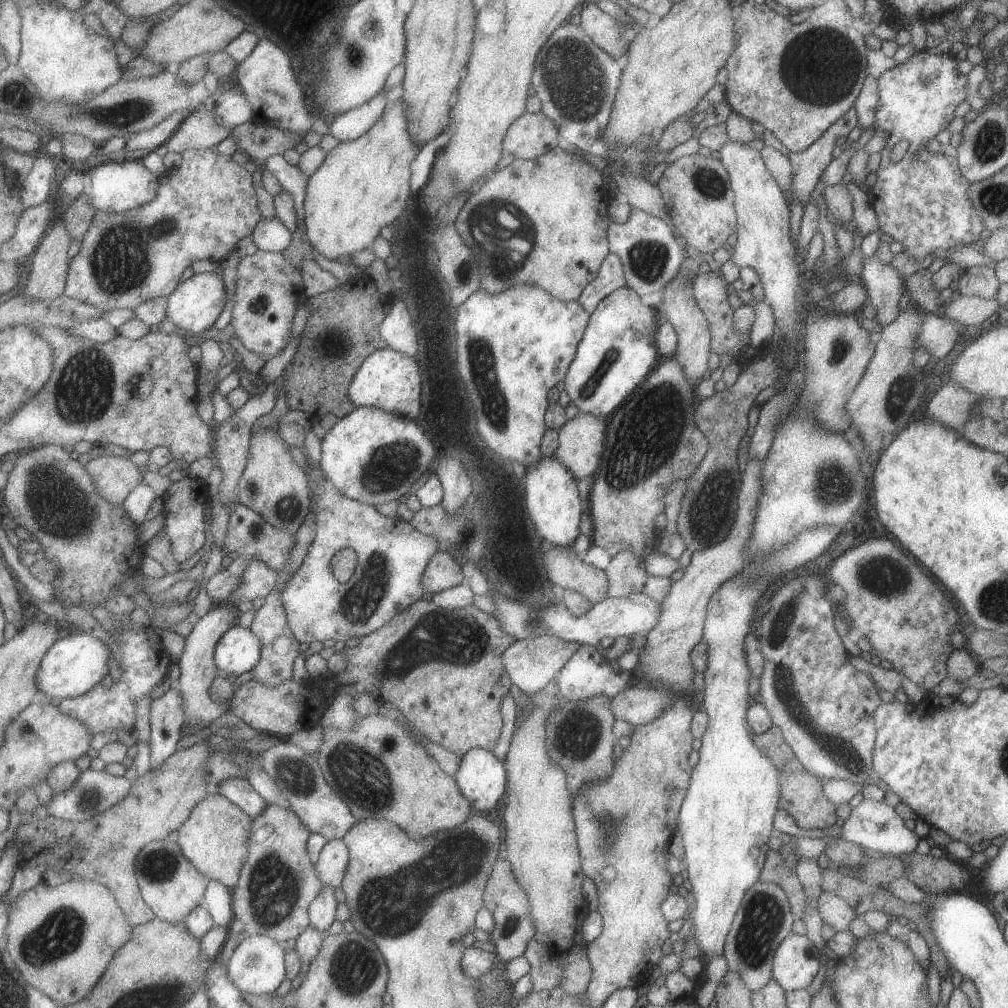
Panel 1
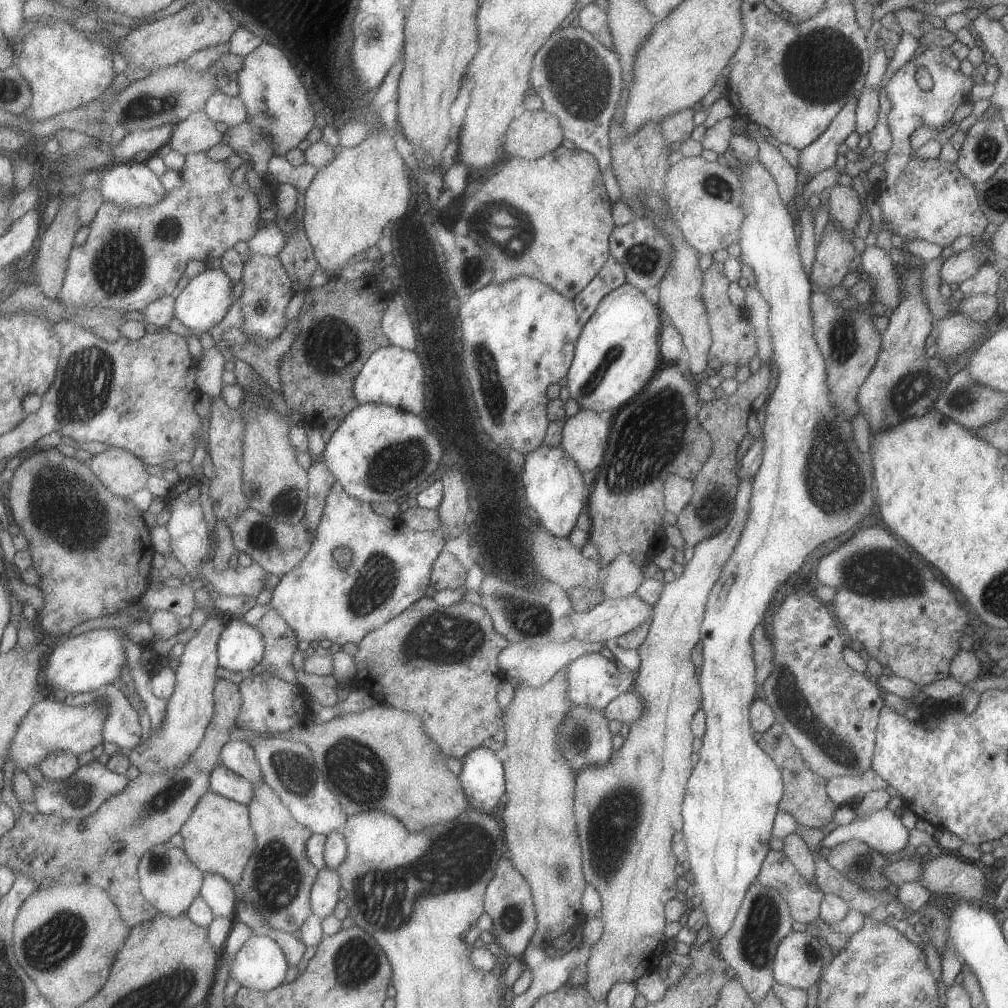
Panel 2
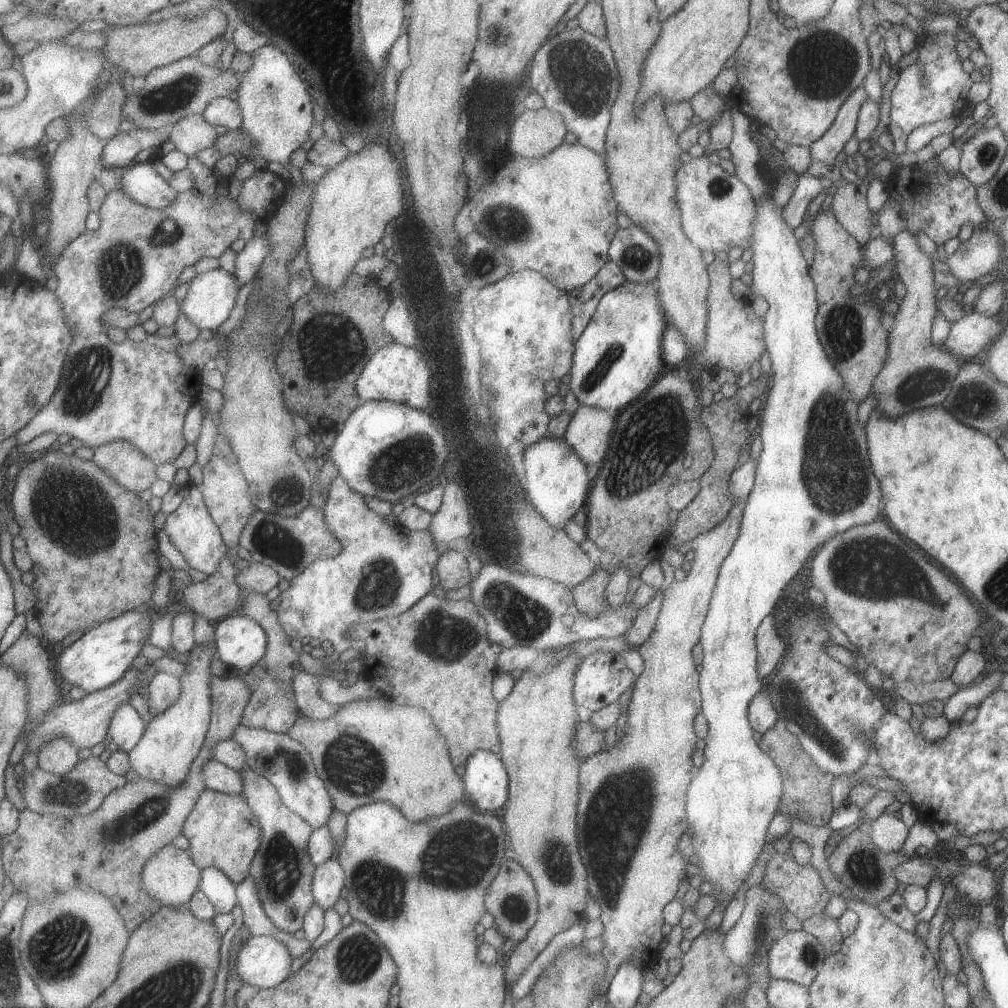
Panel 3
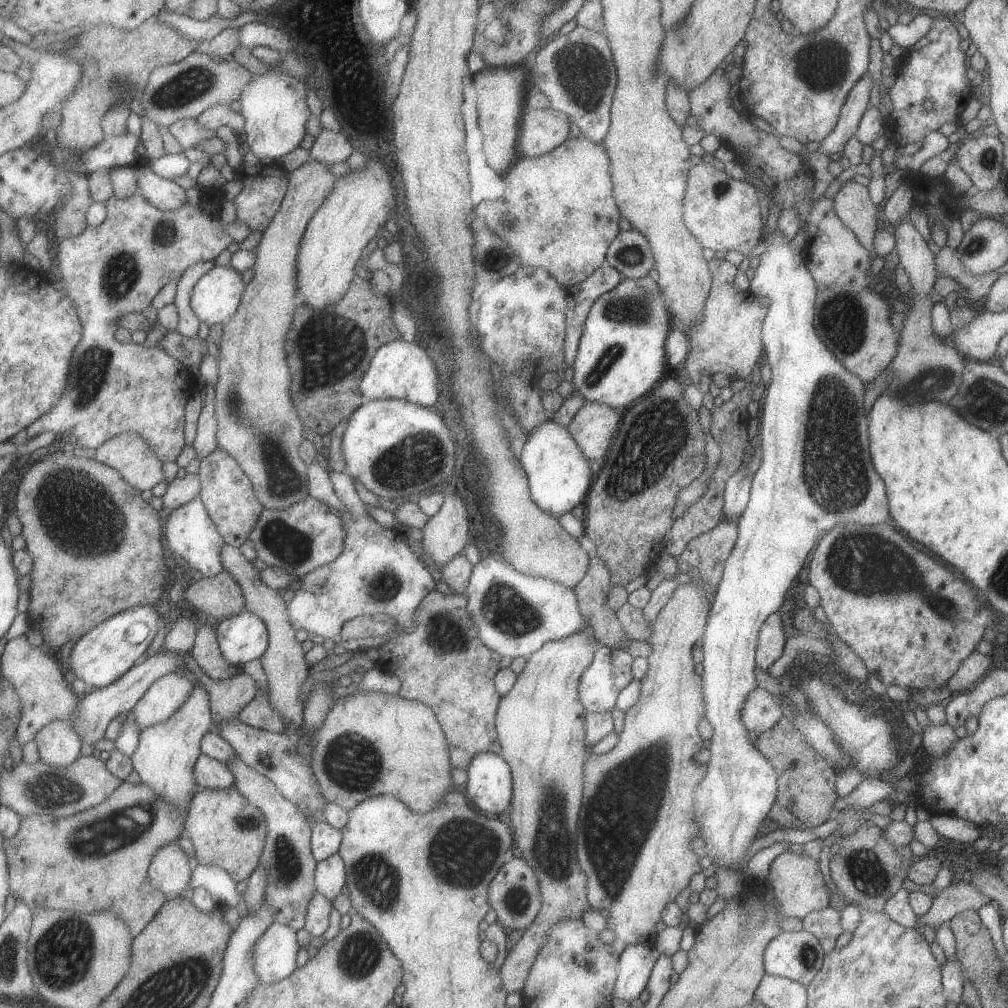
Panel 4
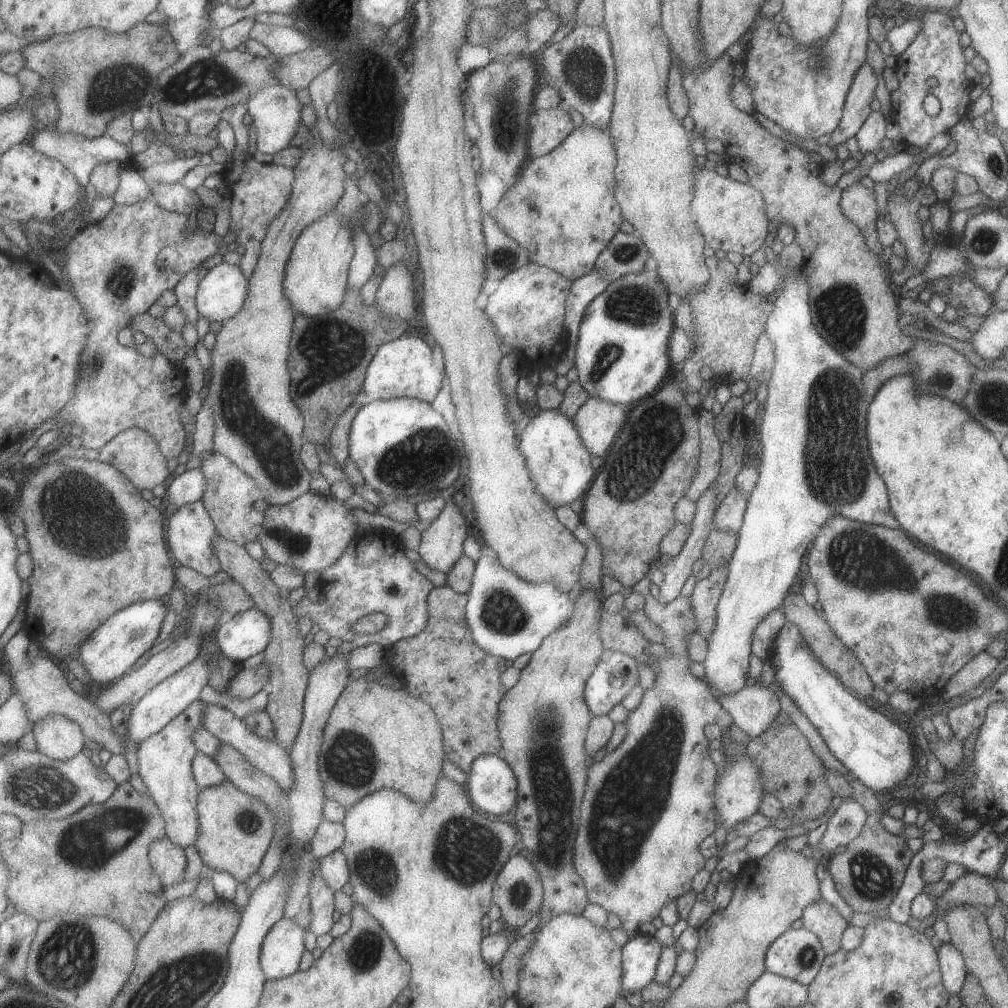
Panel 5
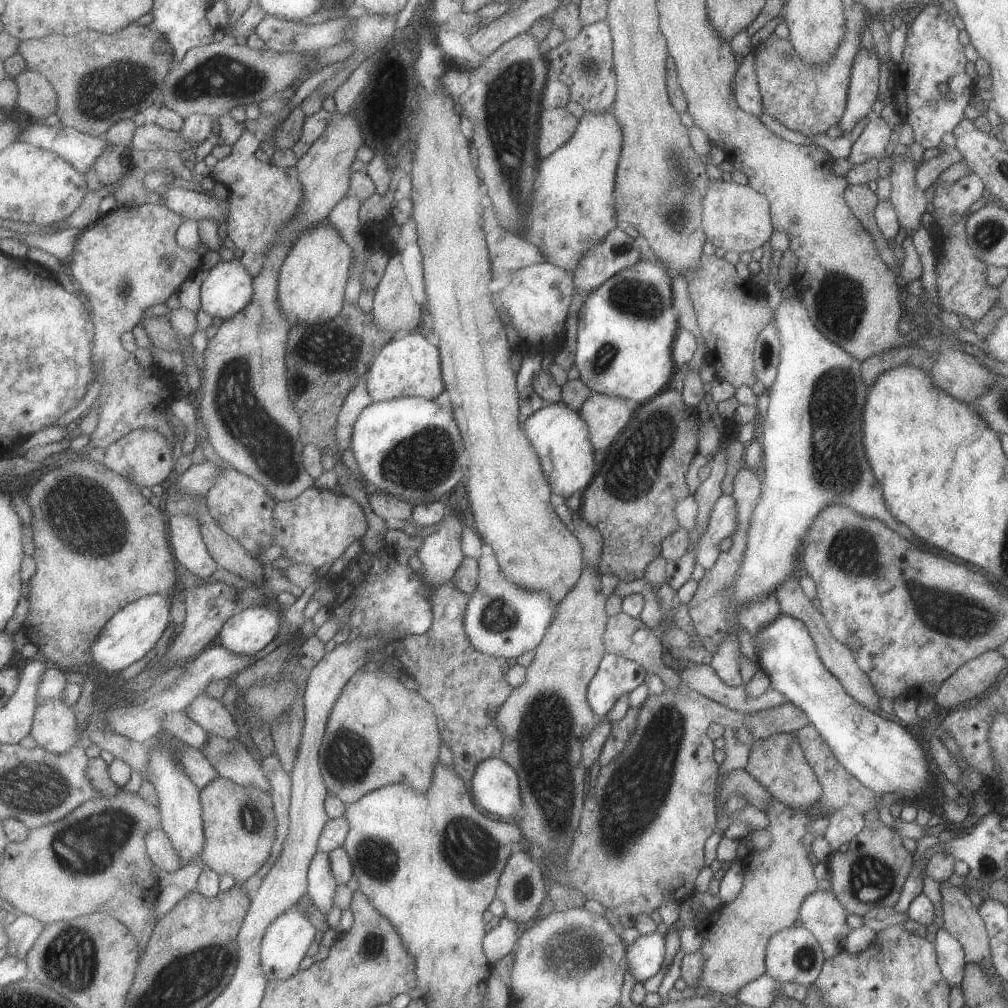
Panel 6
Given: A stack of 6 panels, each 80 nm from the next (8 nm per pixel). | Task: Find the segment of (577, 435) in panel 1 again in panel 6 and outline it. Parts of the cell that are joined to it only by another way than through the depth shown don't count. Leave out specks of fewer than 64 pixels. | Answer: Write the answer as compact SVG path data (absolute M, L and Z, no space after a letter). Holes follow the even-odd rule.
M591 393L577 410L586 424L591 446L605 450L626 427L634 407L619 397Z

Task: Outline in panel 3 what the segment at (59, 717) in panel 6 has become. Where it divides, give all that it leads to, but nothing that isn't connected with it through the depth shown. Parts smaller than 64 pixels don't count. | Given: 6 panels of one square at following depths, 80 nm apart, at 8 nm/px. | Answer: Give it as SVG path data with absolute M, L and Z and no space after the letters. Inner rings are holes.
M57 735L45 741L38 750L40 767L47 772L64 775L79 764L79 749L65 735Z

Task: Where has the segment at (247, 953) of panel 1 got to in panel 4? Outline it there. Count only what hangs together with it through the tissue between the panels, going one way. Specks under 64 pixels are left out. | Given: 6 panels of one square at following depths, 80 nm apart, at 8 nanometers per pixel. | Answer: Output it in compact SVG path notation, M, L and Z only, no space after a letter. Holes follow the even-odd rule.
M275 923L257 941L256 971L263 983L276 983L291 976L297 969L301 950L297 929L285 923Z

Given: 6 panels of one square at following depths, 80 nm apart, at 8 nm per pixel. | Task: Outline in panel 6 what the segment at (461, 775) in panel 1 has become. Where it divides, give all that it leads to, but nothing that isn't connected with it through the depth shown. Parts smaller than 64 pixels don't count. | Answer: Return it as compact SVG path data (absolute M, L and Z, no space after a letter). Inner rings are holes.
M503 757L484 760L469 786L476 803L487 813L505 820L516 820L521 813L523 798L520 796L519 777Z

